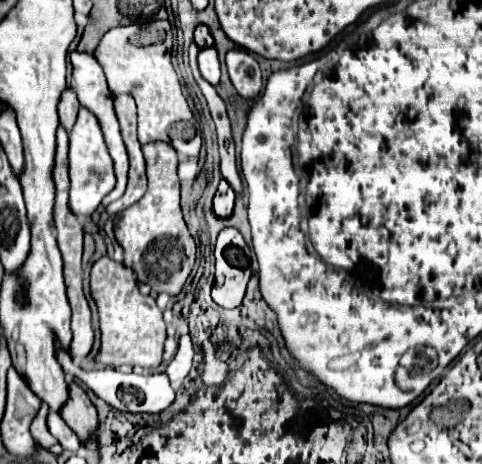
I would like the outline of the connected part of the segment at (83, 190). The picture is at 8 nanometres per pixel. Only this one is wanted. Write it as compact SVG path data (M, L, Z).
M80 107L76 125L70 133L70 205L72 211L80 217L88 217L96 211L100 201L114 189L114 161L110 159L108 145L100 131L96 117Z

